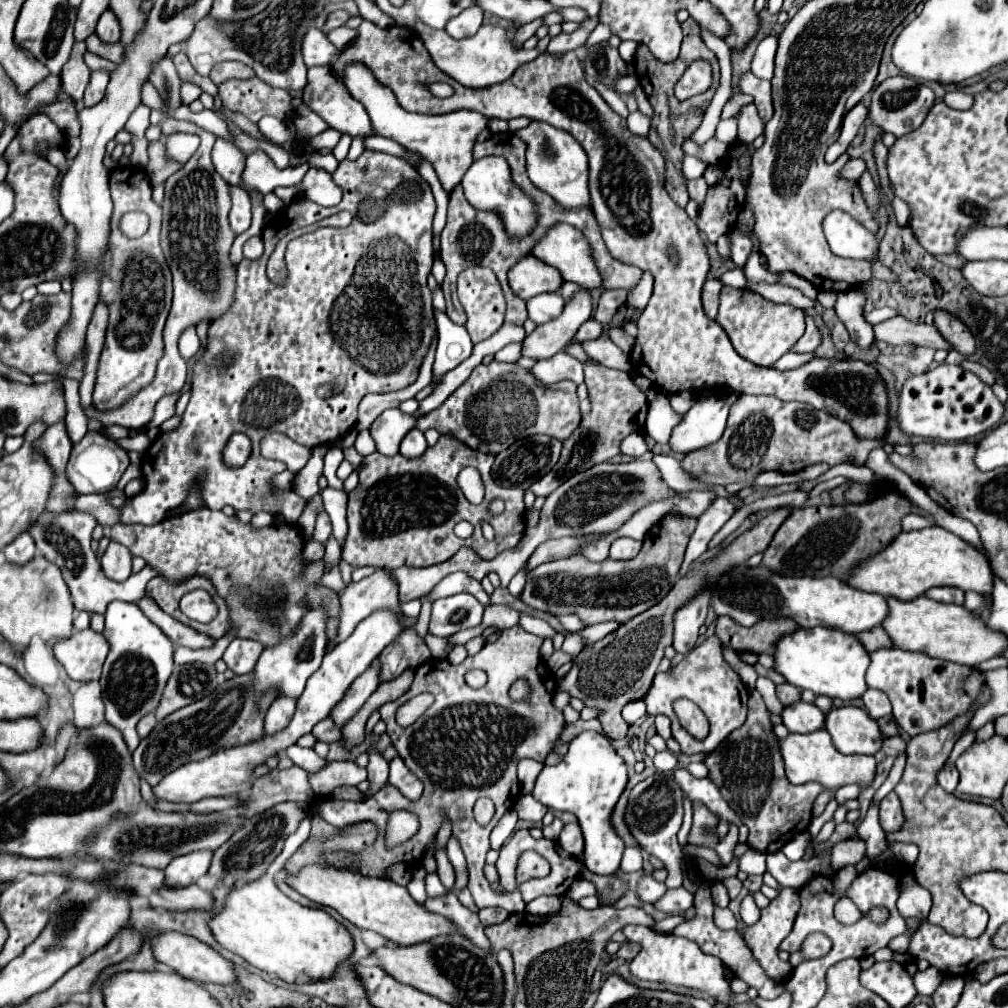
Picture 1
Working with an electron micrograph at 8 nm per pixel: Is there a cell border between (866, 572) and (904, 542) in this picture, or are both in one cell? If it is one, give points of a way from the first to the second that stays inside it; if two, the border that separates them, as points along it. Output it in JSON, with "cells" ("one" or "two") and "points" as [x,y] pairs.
{"cells":"one","points":[[894,565]]}

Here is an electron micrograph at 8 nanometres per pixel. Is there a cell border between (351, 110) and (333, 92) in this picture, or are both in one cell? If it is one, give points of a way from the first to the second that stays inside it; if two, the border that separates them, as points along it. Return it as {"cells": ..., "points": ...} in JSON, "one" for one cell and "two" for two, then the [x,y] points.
{"cells":"one","points":[[338,103]]}

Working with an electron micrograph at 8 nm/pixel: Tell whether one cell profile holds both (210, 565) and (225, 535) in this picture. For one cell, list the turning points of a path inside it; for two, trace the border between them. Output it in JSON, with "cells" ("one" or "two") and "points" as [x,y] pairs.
{"cells":"one","points":[[223,559]]}

